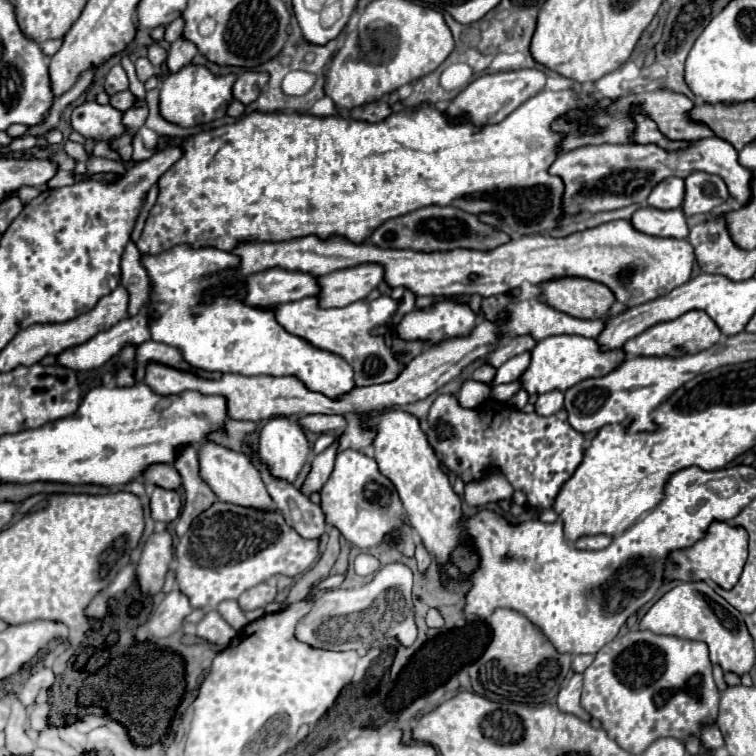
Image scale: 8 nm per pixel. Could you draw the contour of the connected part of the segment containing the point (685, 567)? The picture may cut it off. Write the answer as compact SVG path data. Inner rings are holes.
M713 522L713 526L709 526L709 530L705 532L705 538L701 538L701 542L695 542L693 546L689 546L685 550L675 550L673 554L669 554L669 562L665 564L663 580L667 580L667 582L673 582L673 580L707 582L707 580L711 580L719 588L731 590L737 584L741 570L745 566L747 542L749 542L749 536L745 534L743 526L733 526L729 522Z

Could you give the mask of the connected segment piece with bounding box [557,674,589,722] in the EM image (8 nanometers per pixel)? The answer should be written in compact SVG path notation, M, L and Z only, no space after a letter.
M573 674L569 684L565 688L561 688L561 692L557 696L557 704L559 704L561 712L575 714L577 718L589 722L589 714L581 708L581 682L583 682L583 676Z

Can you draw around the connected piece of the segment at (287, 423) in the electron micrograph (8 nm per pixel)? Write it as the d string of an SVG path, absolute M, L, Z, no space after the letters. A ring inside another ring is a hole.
M283 416L265 422L259 432L259 458L269 466L273 478L285 478L293 484L309 456L311 446L299 424Z

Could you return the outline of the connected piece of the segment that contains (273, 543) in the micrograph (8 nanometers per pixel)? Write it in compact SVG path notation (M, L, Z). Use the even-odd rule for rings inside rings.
M215 502L209 510L197 516L187 530L187 534L179 540L175 548L177 558L177 584L179 590L189 598L193 608L213 610L223 600L235 600L245 590L253 588L259 582L265 582L277 574L297 576L309 570L319 556L319 540L305 540L301 538L291 526L285 524L283 516L277 510L259 512L253 508L243 508L227 502Z

